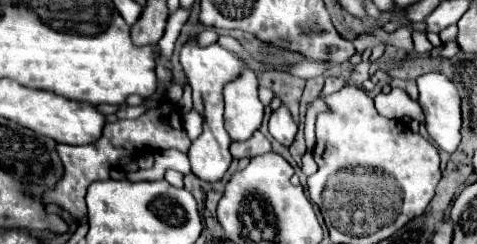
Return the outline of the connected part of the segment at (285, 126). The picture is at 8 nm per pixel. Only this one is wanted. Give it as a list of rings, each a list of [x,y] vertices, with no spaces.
[[[280,105],[280,107],[274,109],[272,115],[270,115],[268,131],[270,131],[270,135],[272,135],[276,141],[280,141],[282,145],[290,147],[292,141],[294,141],[294,137],[296,137],[298,125],[294,123],[290,111],[288,111],[284,105]]]

